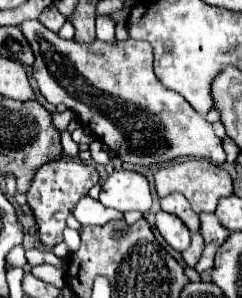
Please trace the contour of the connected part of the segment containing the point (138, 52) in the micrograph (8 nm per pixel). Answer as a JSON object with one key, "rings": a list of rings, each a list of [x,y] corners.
{"rings":[[[24,21],[20,25],[24,37],[30,41],[32,51],[36,55],[32,77],[38,83],[40,95],[50,103],[58,105],[64,103],[68,109],[76,111],[80,123],[94,133],[104,145],[118,153],[122,161],[138,163],[138,165],[152,165],[152,163],[168,163],[176,157],[204,157],[212,163],[222,163],[226,159],[222,141],[214,135],[212,125],[198,113],[188,107],[188,101],[182,99],[178,93],[164,89],[158,83],[152,71],[152,47],[146,41],[126,39],[104,43],[100,39],[92,43],[80,43],[76,39],[66,41],[58,33],[46,29],[40,21]]]}

